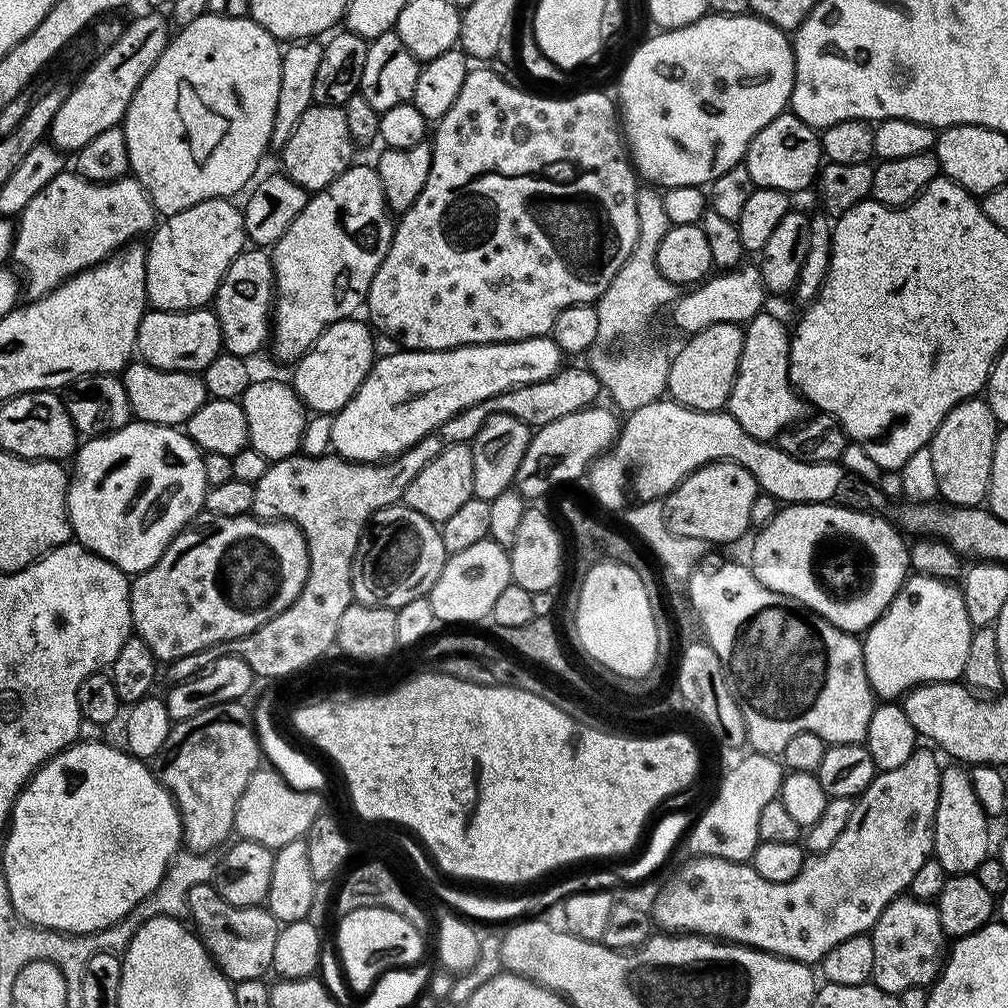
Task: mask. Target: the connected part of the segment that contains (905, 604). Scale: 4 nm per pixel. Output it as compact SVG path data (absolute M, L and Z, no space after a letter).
M912 574L902 585L903 594L898 594L888 609L863 633L864 666L866 678L873 693L885 701L892 702L926 684L956 682L964 675L966 658L970 649L972 623L964 609L964 600L951 583L936 576Z

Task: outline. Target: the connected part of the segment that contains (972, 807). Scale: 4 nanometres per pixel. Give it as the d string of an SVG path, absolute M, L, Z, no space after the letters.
M952 766L956 768L945 767L940 774L940 793L938 794L938 810L936 811L936 825L932 831L932 843L934 845L934 858L939 861L940 865L944 867L945 873L948 874L972 874L977 871L976 867L983 862L987 856L990 856L990 848L988 852L988 824L990 824L990 817L984 813L982 806L978 802L978 794L974 794L974 782L972 781L972 773L967 767Z

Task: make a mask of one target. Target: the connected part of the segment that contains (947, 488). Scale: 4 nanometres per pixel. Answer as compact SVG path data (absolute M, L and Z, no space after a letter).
M984 398L963 400L954 406L954 410L950 410L950 414L944 416L927 448L934 462L937 490L941 497L948 499L945 501L949 505L975 508L985 503L988 483L992 477L997 431L998 422Z

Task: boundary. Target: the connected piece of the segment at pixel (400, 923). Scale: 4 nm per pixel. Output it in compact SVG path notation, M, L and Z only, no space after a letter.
M363 908L345 912L339 918L336 944L340 947L344 972L356 988L367 989L381 974L401 966L415 965L419 961L416 959L424 952L424 940L419 930L412 925L413 921L402 914L394 914L394 910Z

